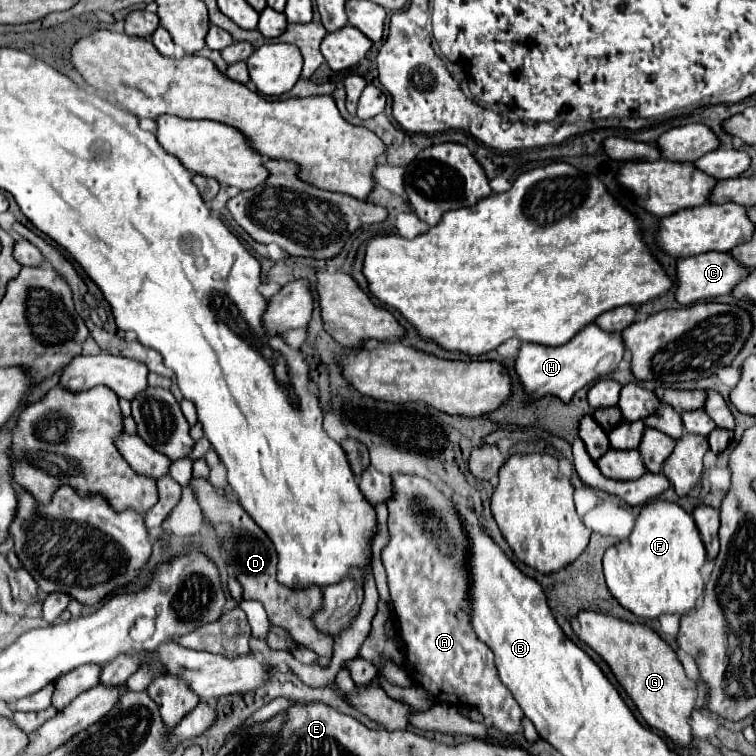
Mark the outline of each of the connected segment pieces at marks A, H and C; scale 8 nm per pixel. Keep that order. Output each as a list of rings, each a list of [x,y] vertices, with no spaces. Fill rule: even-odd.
[[[395,475],[393,485],[395,497],[387,503],[389,543],[381,551],[381,561],[387,569],[391,603],[401,627],[401,639],[405,643],[405,657],[413,673],[413,681],[427,689],[439,703],[477,707],[485,717],[491,717],[497,729],[507,735],[521,731],[523,711],[511,691],[497,677],[493,651],[475,635],[467,621],[459,621],[455,615],[457,609],[465,607],[467,595],[467,575],[463,567],[463,553],[467,553],[467,543],[463,543],[463,527],[459,525],[455,503],[445,497],[433,483],[417,475]]]
[[[589,323],[573,339],[559,347],[523,343],[515,361],[515,369],[519,373],[521,383],[525,385],[525,391],[531,397],[539,399],[543,395],[555,395],[567,403],[573,397],[573,393],[579,391],[581,387],[591,385],[603,379],[605,375],[613,373],[623,357],[625,343],[621,333],[607,333],[597,323]]]
[[[709,251],[709,253],[695,255],[695,257],[679,259],[677,261],[675,299],[681,305],[693,305],[697,301],[713,299],[713,297],[719,297],[719,295],[729,295],[735,289],[735,285],[739,285],[741,279],[749,277],[749,273],[751,273],[751,269],[747,269],[745,265],[741,265],[739,261],[735,261],[735,257],[731,253]]]

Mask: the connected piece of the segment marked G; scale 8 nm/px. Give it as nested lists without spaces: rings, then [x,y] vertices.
[[[589,611],[573,617],[571,625],[579,639],[583,639],[607,661],[615,679],[633,699],[649,727],[663,731],[675,745],[693,743],[693,729],[689,725],[689,717],[697,707],[697,681],[685,675],[677,653],[655,631],[637,623],[615,619],[611,615]]]

